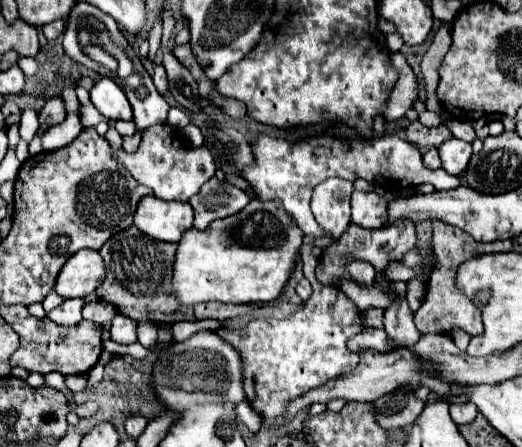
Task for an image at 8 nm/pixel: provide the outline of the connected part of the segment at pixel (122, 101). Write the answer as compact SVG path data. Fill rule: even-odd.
M102 77L90 91L92 103L94 107L112 121L132 121L132 107L126 99L126 95L122 93L122 89L110 79L110 77Z

